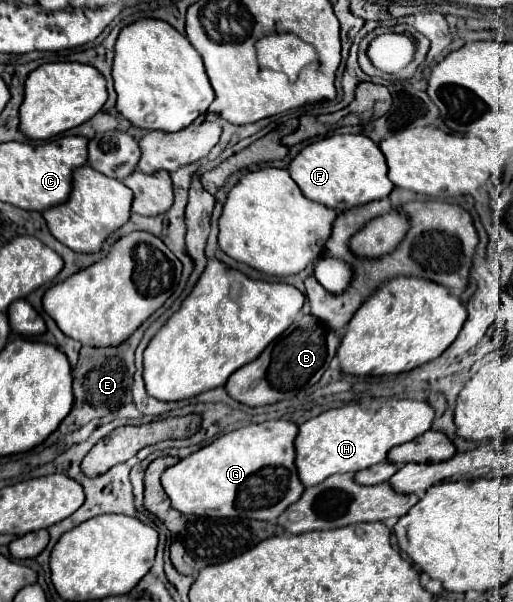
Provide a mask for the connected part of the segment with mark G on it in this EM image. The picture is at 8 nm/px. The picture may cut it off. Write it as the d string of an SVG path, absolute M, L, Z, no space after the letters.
M265 421L231 431L191 453L161 475L171 507L196 517L275 521L303 493L295 467L297 433L299 427L291 421Z

